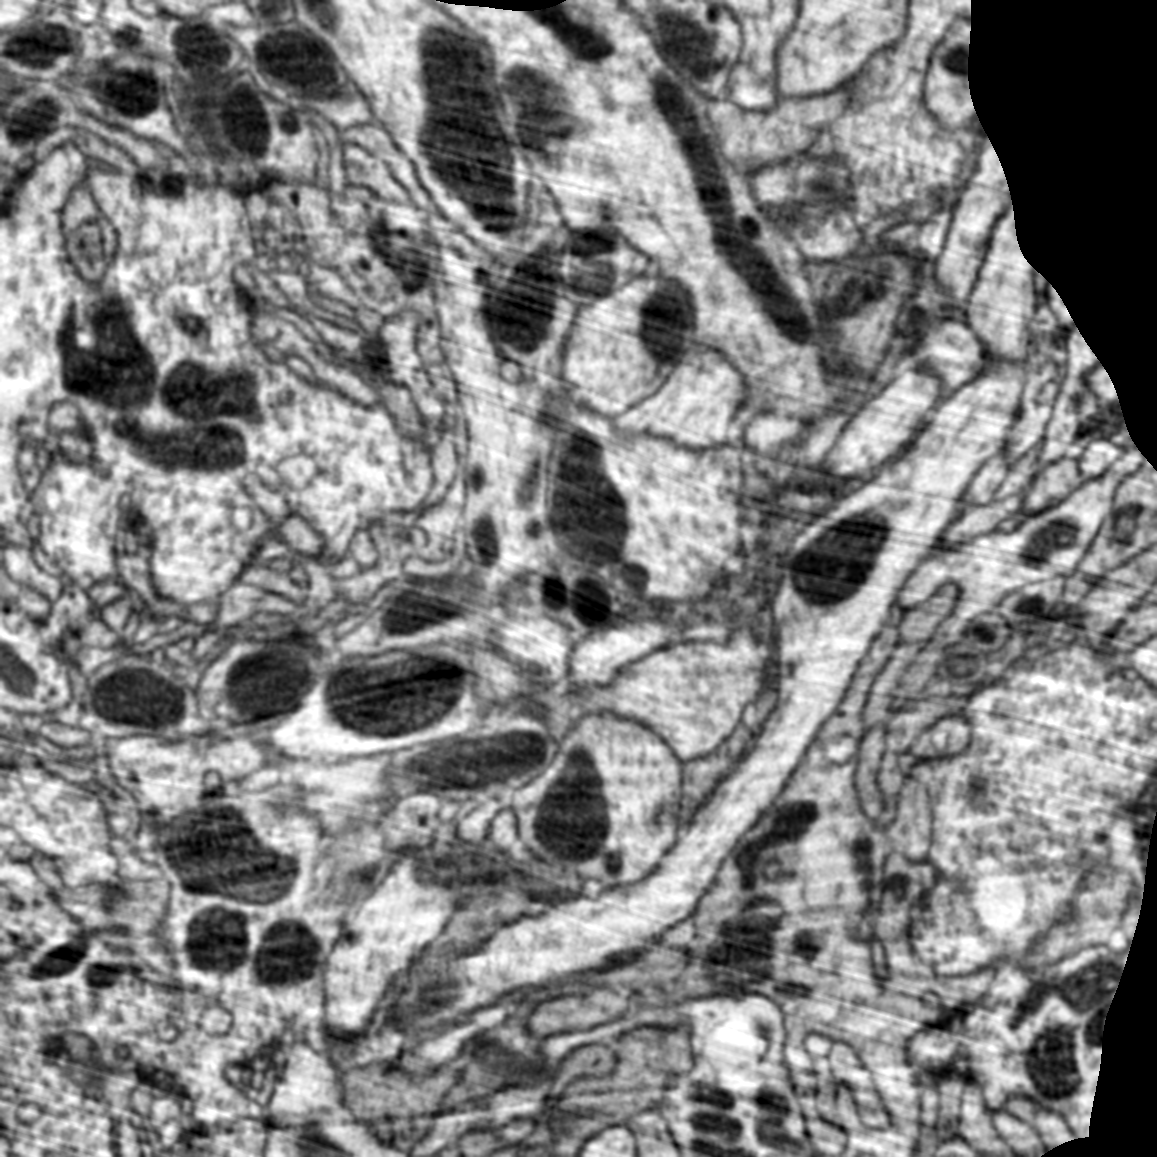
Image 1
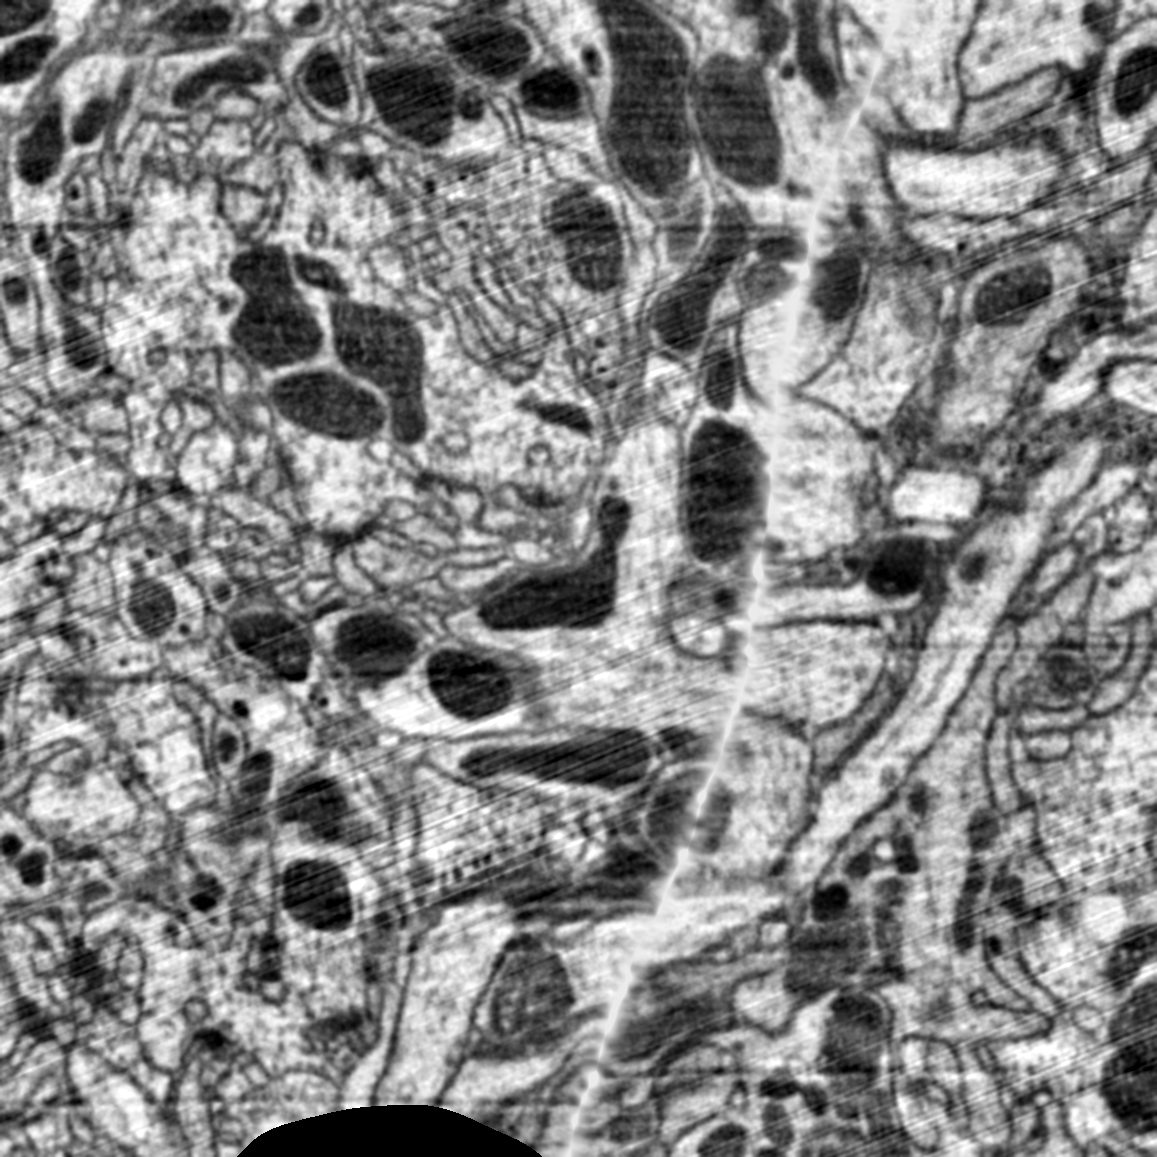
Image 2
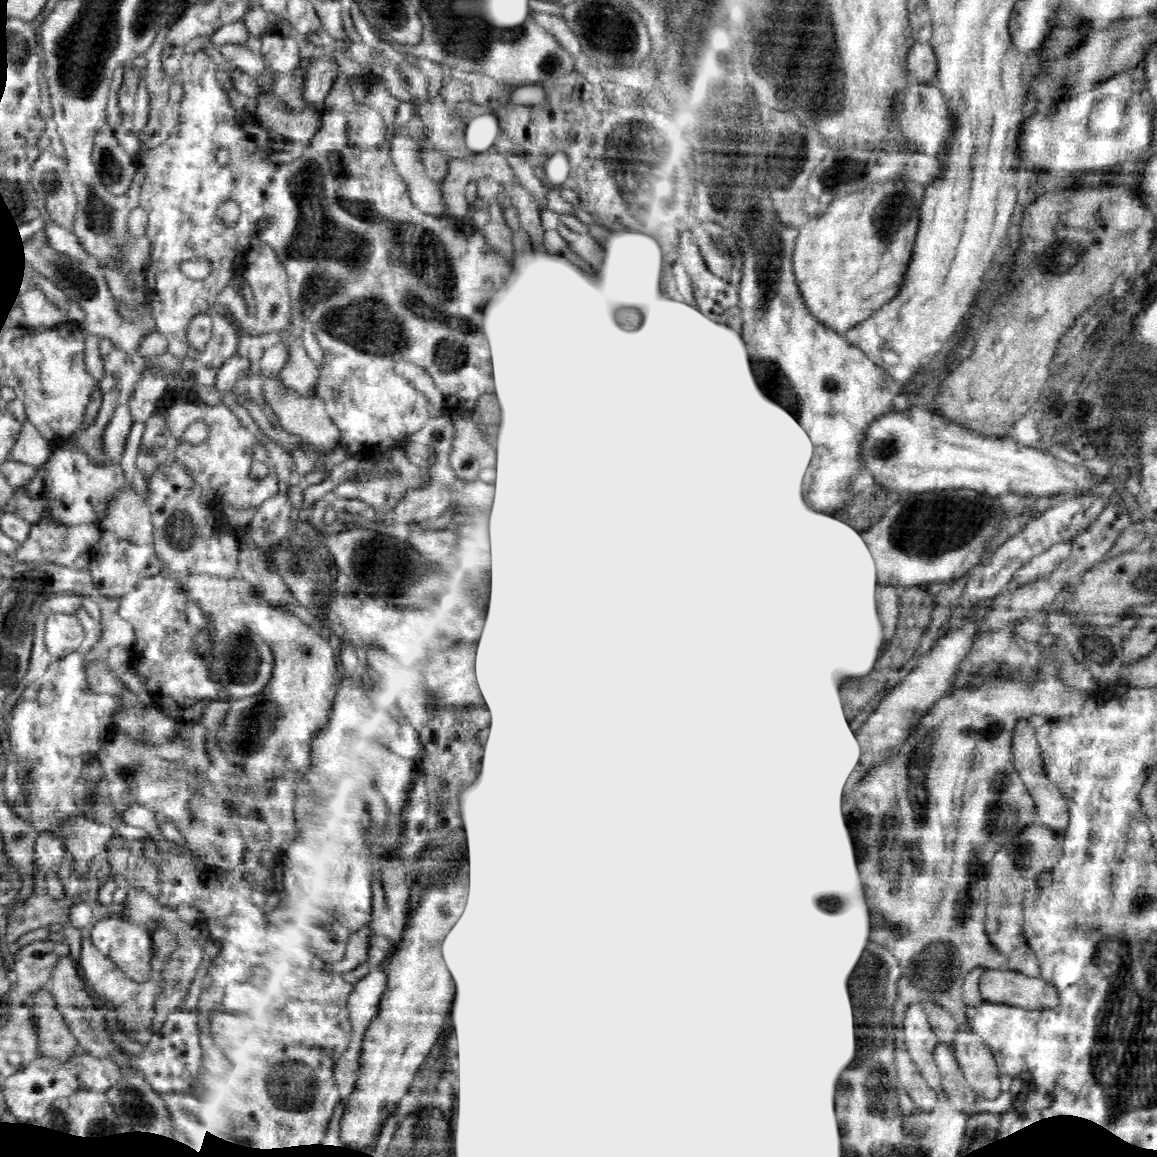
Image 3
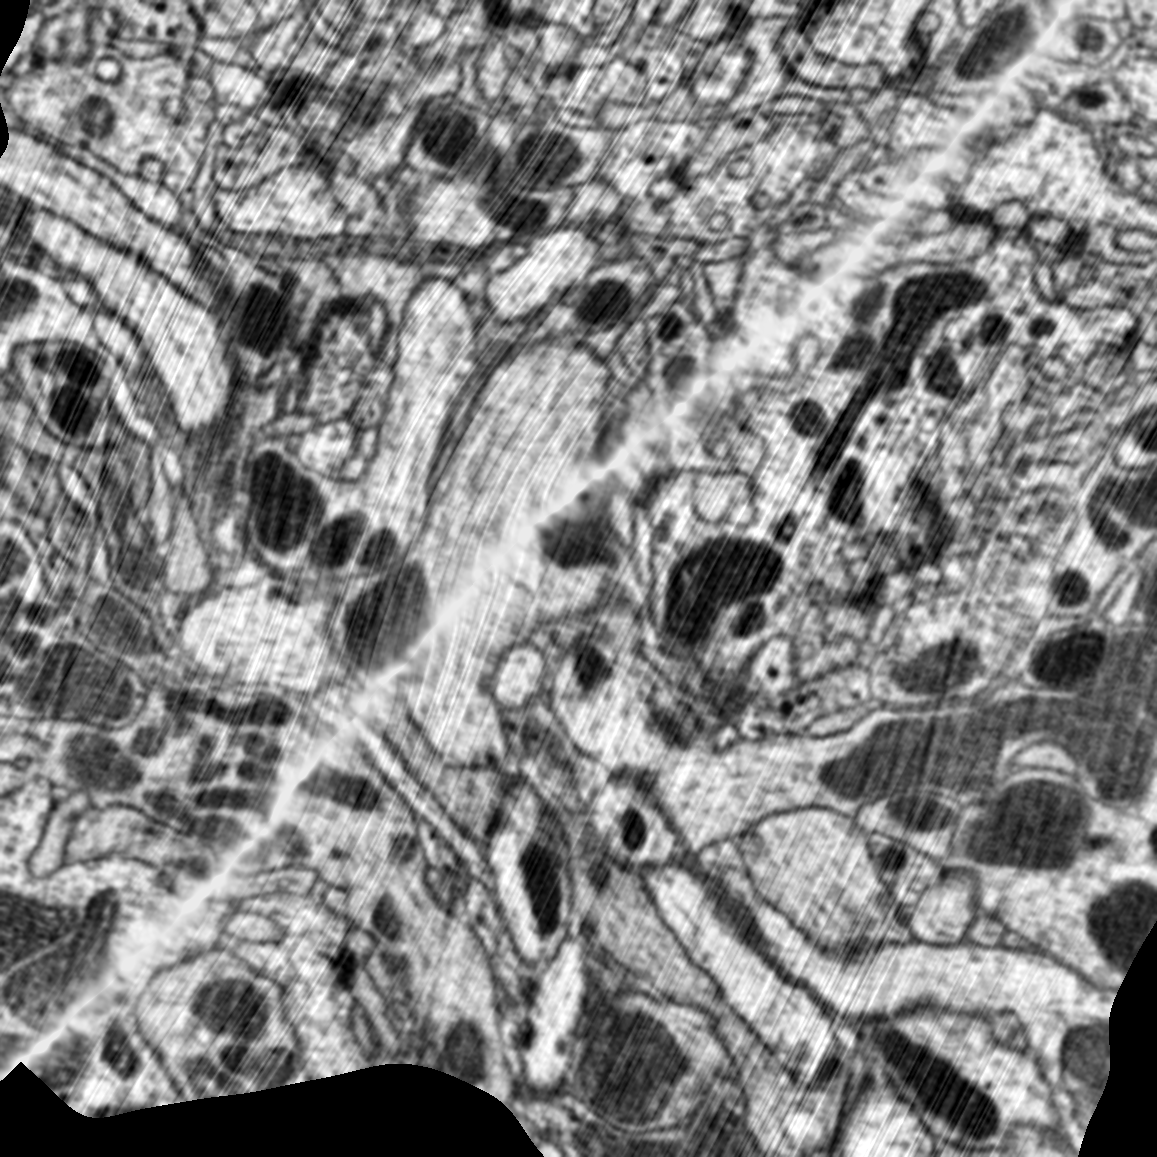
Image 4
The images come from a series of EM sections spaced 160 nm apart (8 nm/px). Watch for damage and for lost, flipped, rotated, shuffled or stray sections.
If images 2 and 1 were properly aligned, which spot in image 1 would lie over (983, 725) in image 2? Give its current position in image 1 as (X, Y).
(858, 728)

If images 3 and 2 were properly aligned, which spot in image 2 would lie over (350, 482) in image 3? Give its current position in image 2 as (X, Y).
(322, 560)

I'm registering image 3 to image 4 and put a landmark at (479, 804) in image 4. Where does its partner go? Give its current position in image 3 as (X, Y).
(916, 590)

